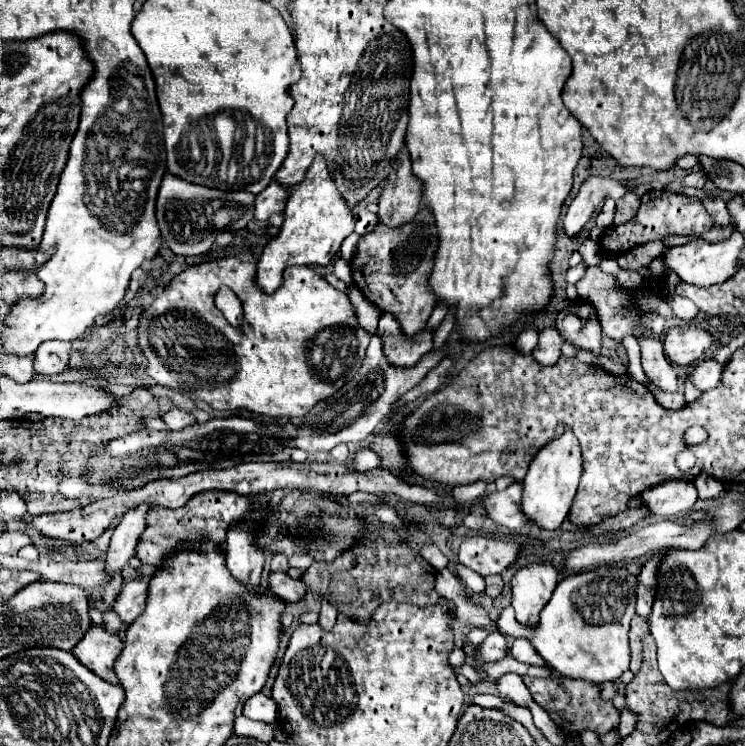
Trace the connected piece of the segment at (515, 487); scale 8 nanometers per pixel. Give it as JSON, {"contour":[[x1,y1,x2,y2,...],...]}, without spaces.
{"contour":[[515,482,503,492,487,492,481,496,481,504,487,510,489,518,511,532,523,532,525,536,535,536,535,526,525,522,525,516,519,510,521,502,521,484]]}

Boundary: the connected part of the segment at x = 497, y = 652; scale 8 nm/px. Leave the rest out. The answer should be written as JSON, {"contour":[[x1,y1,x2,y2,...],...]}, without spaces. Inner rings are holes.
{"contour":[[491,632,479,646,477,646,477,658,483,662,495,662,505,658,507,654,507,640,501,632]]}

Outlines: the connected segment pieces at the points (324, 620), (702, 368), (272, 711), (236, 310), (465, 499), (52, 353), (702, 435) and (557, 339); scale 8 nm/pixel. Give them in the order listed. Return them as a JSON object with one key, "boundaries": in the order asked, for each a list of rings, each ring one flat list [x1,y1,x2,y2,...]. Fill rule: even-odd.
{"boundaries":[[[323,598,323,608,321,608,321,614,319,614,319,624,323,626,323,630,331,630,333,628,337,614,339,614,337,608,327,598]],[[703,360,697,366,693,366,693,384,701,392,711,390,711,388,715,388,719,384,721,372,723,372,723,366,721,364,717,364,713,360]],[[263,692,251,696,245,706,243,706,243,714,251,720,259,720,259,722,275,722,277,720,277,704,271,696,265,696]],[[219,290,215,296,215,304,219,306,219,310,223,312,223,316,227,318,229,324,241,326,241,318,243,318,241,300,235,298,235,294,231,290]],[[473,482,469,486,457,486,451,489,455,501,460,505,475,502,487,490,485,482]],[[47,340,35,352,35,368,41,376,57,376,69,366,71,344,63,340]],[[690,427,685,433,685,443,687,445,699,444,708,438,708,433,702,427]],[[543,328,539,332,539,344,531,352,531,356,541,366,553,366,561,356,561,344,563,344,563,338,555,328]]]}

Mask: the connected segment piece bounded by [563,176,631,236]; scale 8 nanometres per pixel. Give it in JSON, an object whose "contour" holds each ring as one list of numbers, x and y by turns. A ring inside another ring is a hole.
{"contour":[[599,176,589,178,587,182,583,182,579,194,573,198,573,202,567,208,567,214,563,218,563,232,567,236,575,236,591,220,595,210,603,206,605,198,619,200,629,192,631,190,623,182]]}

